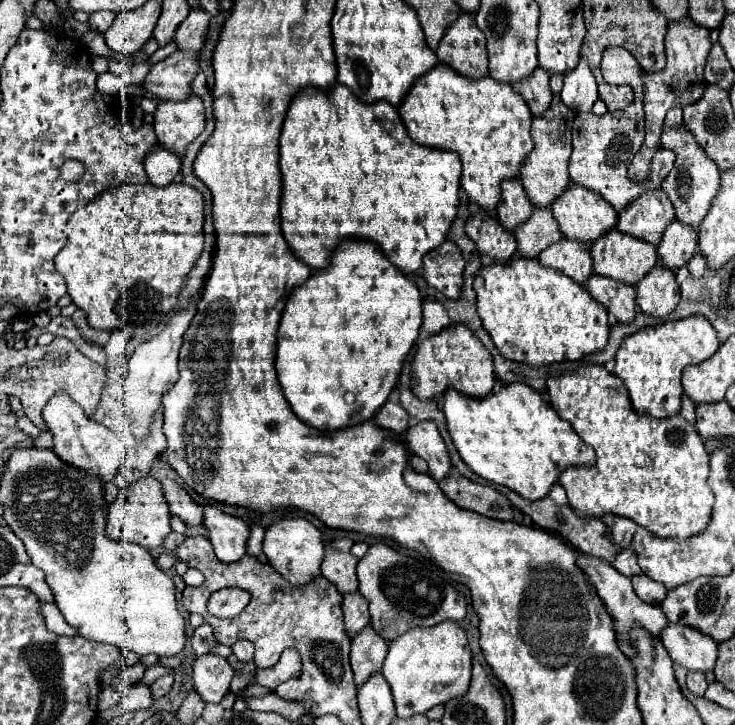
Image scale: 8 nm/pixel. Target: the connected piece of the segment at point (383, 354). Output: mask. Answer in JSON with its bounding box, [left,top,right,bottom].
[276,239,422,431]

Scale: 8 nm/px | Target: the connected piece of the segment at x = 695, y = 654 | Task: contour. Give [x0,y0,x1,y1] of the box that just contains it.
[660,623,718,673]

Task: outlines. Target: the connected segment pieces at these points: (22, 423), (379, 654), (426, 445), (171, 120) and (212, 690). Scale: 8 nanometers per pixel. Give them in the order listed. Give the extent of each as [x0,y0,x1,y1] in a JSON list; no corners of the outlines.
[[15,414,41,440],[350,627,388,687],[404,421,454,481],[154,93,204,155],[194,655,234,703]]

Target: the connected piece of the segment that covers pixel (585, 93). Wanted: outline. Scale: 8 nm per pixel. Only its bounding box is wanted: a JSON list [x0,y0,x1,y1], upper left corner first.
[560,57,598,111]

